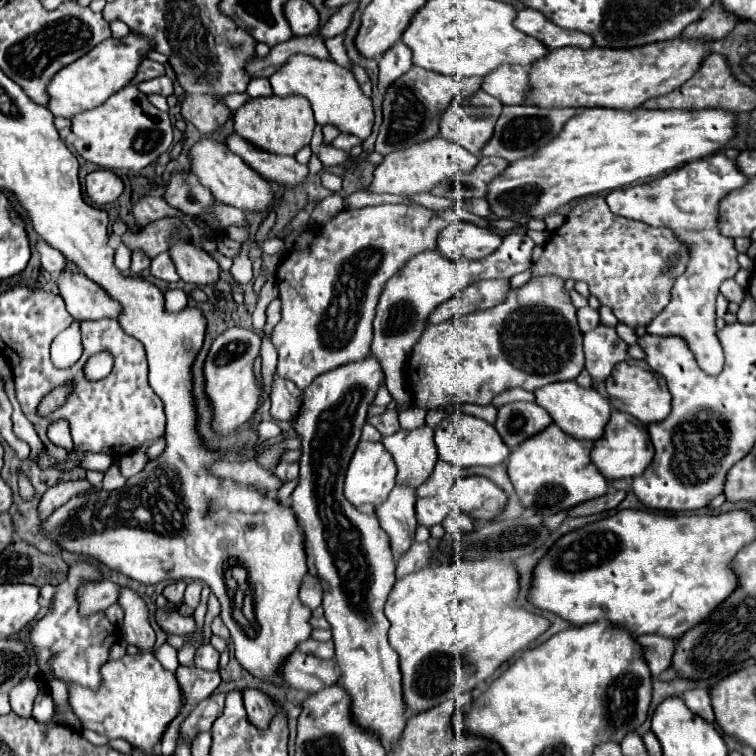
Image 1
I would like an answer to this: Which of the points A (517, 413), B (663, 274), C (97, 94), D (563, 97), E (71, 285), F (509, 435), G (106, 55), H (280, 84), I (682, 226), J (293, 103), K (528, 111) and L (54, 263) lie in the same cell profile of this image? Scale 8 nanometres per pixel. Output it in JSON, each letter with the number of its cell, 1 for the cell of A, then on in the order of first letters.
{"A":1,"B":2,"C":3,"D":4,"E":5,"F":1,"G":3,"H":6,"I":7,"J":8,"K":9,"L":10}

